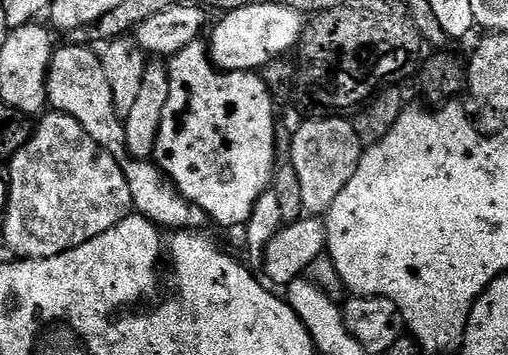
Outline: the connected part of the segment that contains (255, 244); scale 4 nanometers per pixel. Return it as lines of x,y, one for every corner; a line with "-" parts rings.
200,40
190,43
186,48
171,55
167,63
168,95
162,124
156,137
154,161
183,198
192,202
211,221
213,218
220,226
232,226
235,222
244,222
249,217
247,261
256,264
264,257
264,250
271,238
282,227
282,210
278,208
278,196
274,196
270,188
278,161
275,110
277,107
259,73
246,70
217,70
210,61
205,43
204,46
202,43

